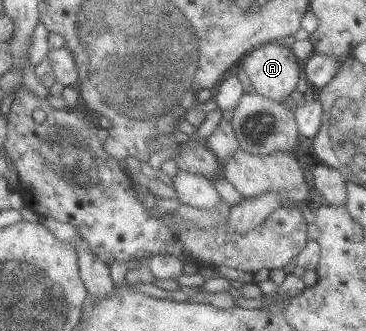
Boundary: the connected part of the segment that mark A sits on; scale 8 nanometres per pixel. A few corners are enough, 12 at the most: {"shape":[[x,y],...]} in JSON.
{"shape":[[284,42],[244,59],[256,93],[283,102],[304,76]]}

